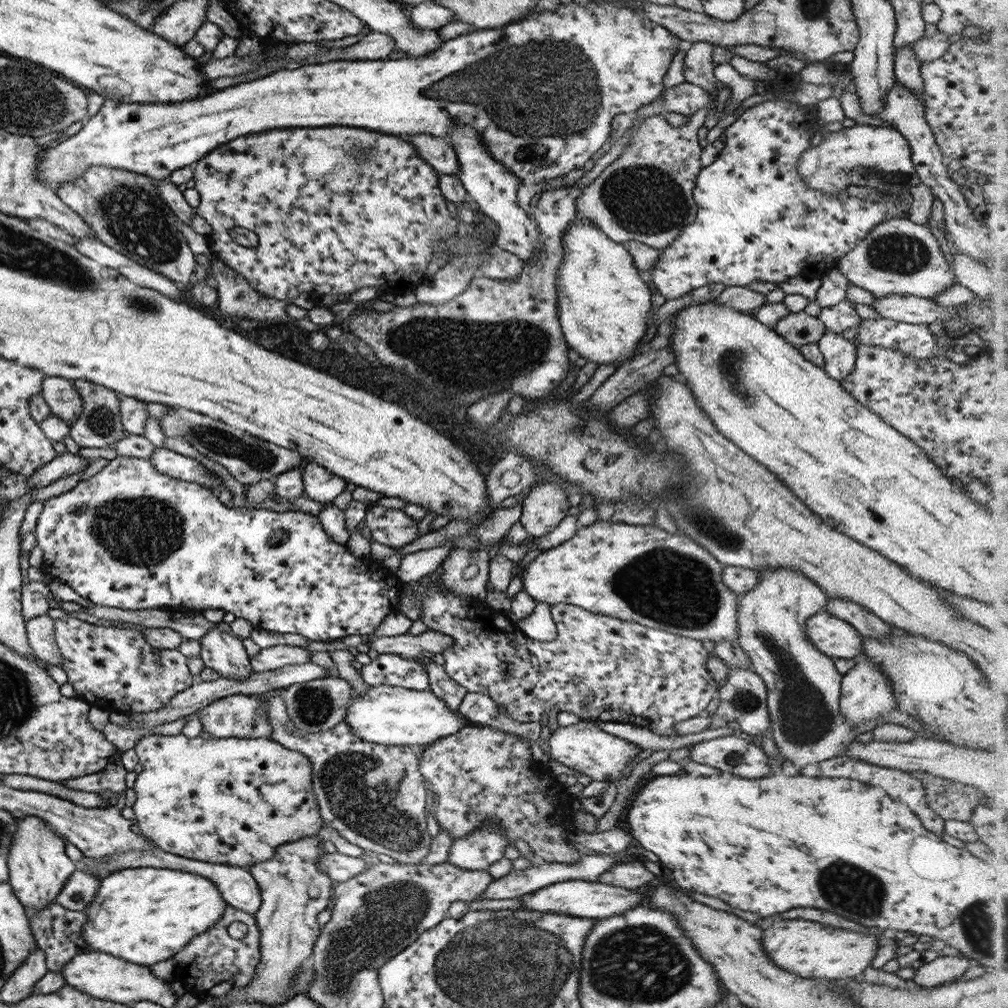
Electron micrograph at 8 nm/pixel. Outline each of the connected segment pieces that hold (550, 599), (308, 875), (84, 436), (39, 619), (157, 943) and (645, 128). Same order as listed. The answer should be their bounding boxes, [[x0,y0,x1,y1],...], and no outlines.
[[516,519,738,645],[243,832,332,1007],[69,380,124,448],[24,614,62,666],[81,868,227,966],[568,41,723,250]]

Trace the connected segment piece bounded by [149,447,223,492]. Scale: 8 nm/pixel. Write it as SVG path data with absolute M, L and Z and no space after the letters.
M165 447L155 448L150 454L149 461L154 469L161 474L197 483L216 492L223 488L222 480L197 460Z

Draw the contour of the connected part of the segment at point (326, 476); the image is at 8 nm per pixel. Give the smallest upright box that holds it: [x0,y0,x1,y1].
[301,461,346,503]

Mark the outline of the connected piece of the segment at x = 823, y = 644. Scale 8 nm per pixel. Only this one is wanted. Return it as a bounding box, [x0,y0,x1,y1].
[804,609,862,660]

